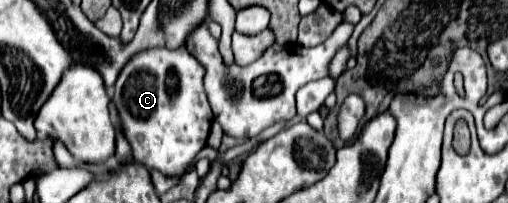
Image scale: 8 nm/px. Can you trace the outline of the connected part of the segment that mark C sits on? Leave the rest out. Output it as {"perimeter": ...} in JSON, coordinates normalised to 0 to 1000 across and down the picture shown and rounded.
{"perimeter":[[[299,232],[268,261],[240,340],[228,389],[224,448],[224,517],[236,567],[240,645],[260,724],[264,793],[280,803],[291,833],[311,833],[331,872],[358,872],[374,813],[374,793],[406,724],[406,685],[413,655],[413,616],[421,596],[413,507],[402,448],[402,330],[366,251],[354,241],[327,241],[327,232]]]}

